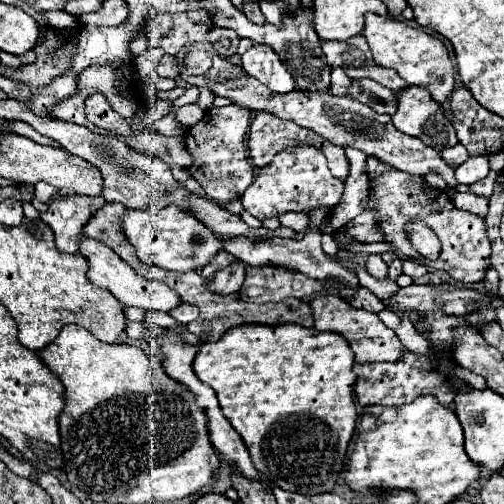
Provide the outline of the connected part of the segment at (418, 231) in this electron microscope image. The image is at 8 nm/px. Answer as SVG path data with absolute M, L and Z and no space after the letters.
M414 221L410 225L406 225L406 237L412 243L412 247L426 259L438 259L440 251L442 251L442 243L436 237L436 233L432 229L428 229L422 221Z

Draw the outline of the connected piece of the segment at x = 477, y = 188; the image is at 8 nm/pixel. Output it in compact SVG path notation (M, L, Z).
M490 171L488 177L484 177L482 181L474 183L474 185L470 185L470 191L474 191L480 197L490 197L492 195L492 185L494 185L496 177L498 177L498 173L496 171Z

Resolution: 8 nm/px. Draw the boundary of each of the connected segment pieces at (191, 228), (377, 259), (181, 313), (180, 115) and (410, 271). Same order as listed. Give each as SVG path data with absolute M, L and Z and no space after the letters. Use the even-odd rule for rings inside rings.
M176 205L156 209L148 207L142 211L126 211L122 217L122 231L130 245L136 249L140 261L156 265L168 271L194 271L198 265L206 265L222 249L220 239L202 225L194 215L180 211Z
M368 255L366 271L368 271L372 277L376 277L376 279L388 279L388 277L386 277L388 269L386 269L386 263L382 261L380 255Z
M180 303L178 307L174 307L170 311L170 315L180 323L180 325L188 325L192 319L198 317L198 307L190 305L190 303Z
M184 105L176 111L176 121L182 129L190 129L190 125L196 125L204 117L204 111L198 105Z
M406 259L406 261L404 261L404 273L406 273L408 277L416 279L416 277L422 277L424 273L428 273L428 269L426 269L426 265L422 265L422 263L418 263L418 261Z

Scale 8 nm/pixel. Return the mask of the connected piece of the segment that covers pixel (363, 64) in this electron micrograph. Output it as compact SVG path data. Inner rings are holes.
M362 35L348 41L326 41L322 45L322 51L330 67L344 69L344 73L352 79L370 77L392 91L402 91L406 87L406 81L402 81L394 69L384 69L374 63L370 47Z

